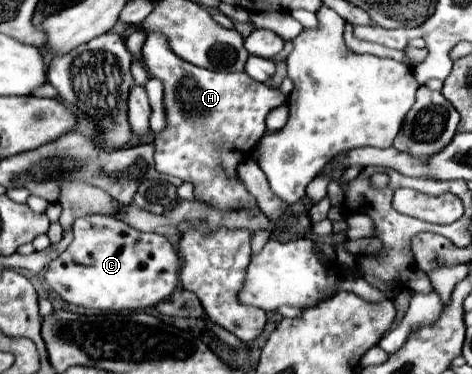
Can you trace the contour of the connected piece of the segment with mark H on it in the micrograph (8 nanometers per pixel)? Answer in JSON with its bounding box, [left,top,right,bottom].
[141,23,287,209]

